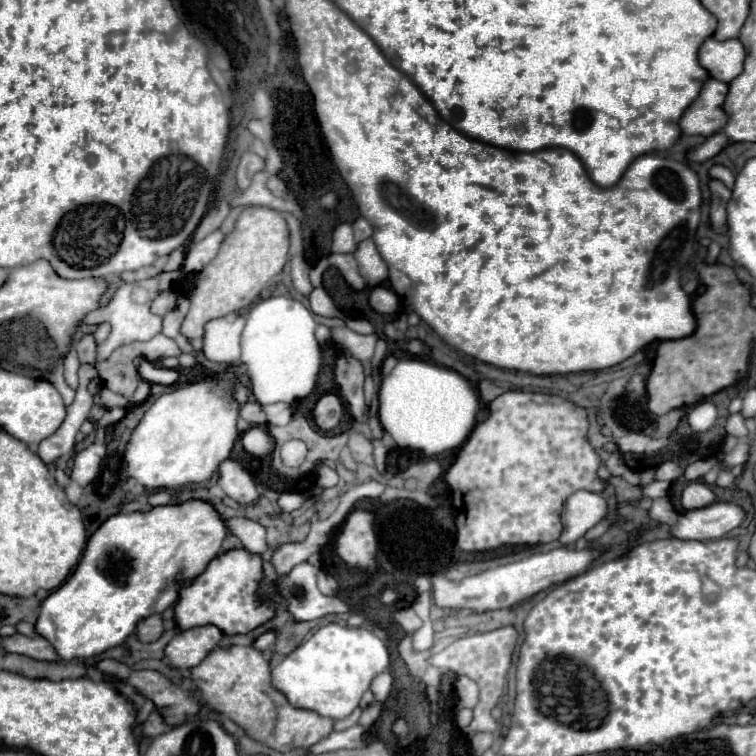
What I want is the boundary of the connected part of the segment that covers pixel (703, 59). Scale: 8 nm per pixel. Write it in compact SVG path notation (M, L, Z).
M708 38L702 44L698 58L712 78L730 84L744 68L746 50L738 38L730 38L724 42Z

